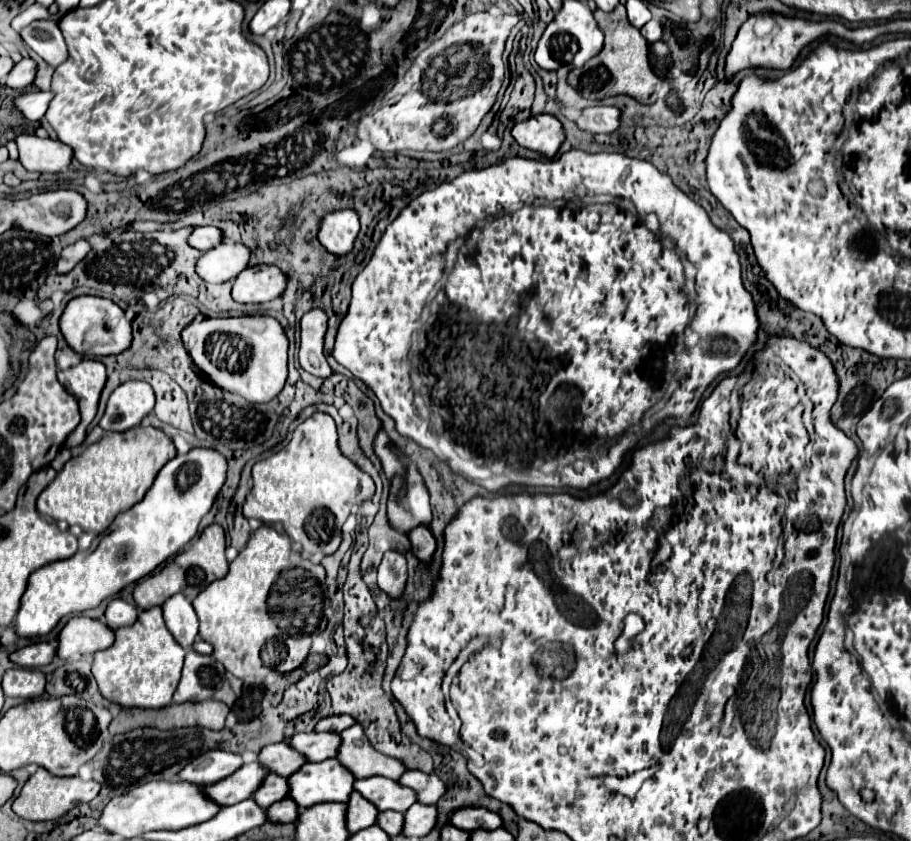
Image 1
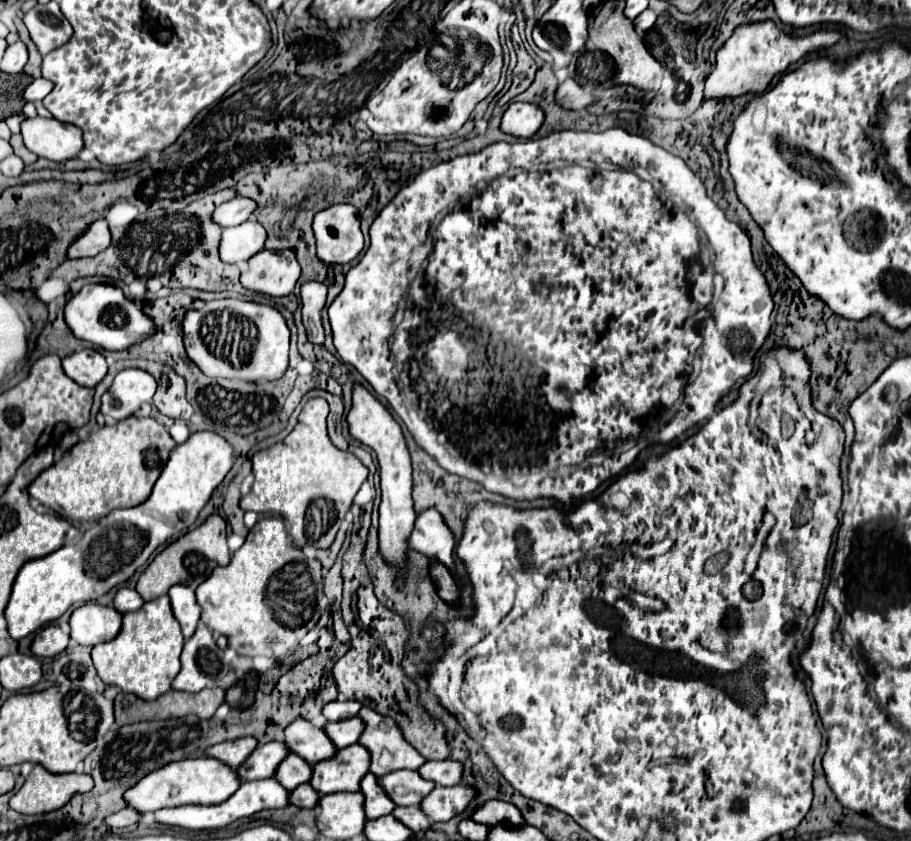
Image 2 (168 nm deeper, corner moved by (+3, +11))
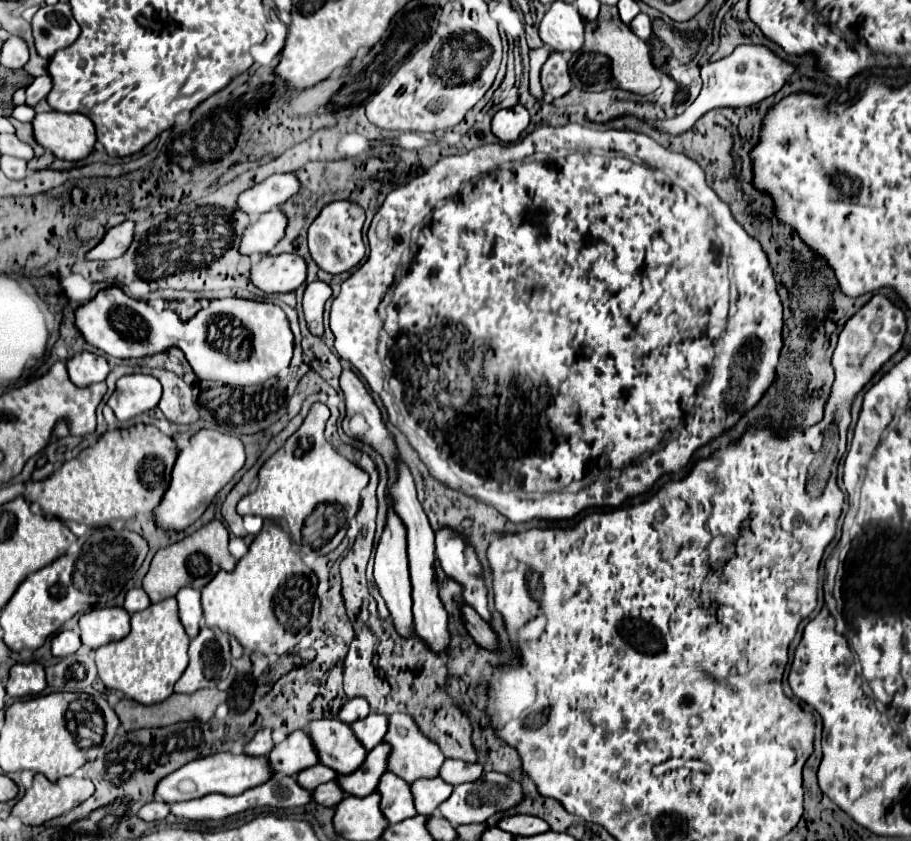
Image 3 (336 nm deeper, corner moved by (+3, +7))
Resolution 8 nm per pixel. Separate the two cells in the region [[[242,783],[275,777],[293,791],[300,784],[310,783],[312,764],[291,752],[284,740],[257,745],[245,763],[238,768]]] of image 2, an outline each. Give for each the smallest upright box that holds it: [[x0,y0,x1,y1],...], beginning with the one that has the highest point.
[[238,740,292,783],[274,753,312,791]]

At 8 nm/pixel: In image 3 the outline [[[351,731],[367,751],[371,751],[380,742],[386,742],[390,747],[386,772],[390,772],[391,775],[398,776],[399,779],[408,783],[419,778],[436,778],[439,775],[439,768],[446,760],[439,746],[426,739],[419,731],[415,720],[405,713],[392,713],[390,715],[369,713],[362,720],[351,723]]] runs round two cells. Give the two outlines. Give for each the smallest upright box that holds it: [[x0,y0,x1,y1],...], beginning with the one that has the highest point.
[[351,713,388,751],[382,713,446,783]]

